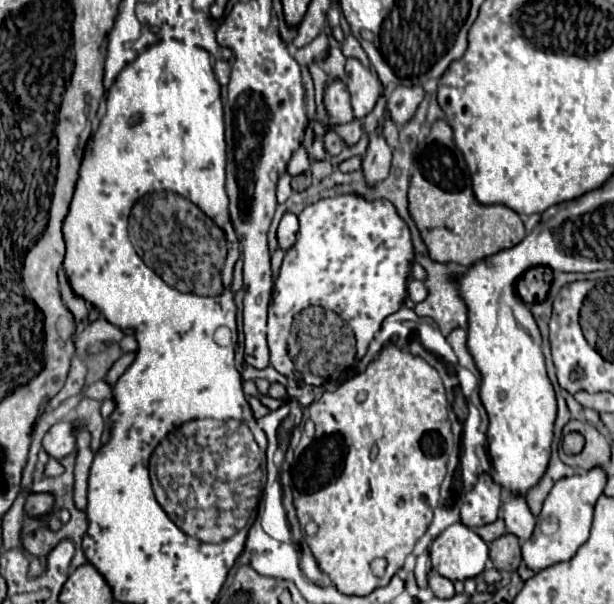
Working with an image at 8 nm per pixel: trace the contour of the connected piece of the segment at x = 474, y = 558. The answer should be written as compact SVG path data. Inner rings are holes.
M464 523L446 527L430 545L432 569L450 581L464 581L484 571L488 547L480 535Z

